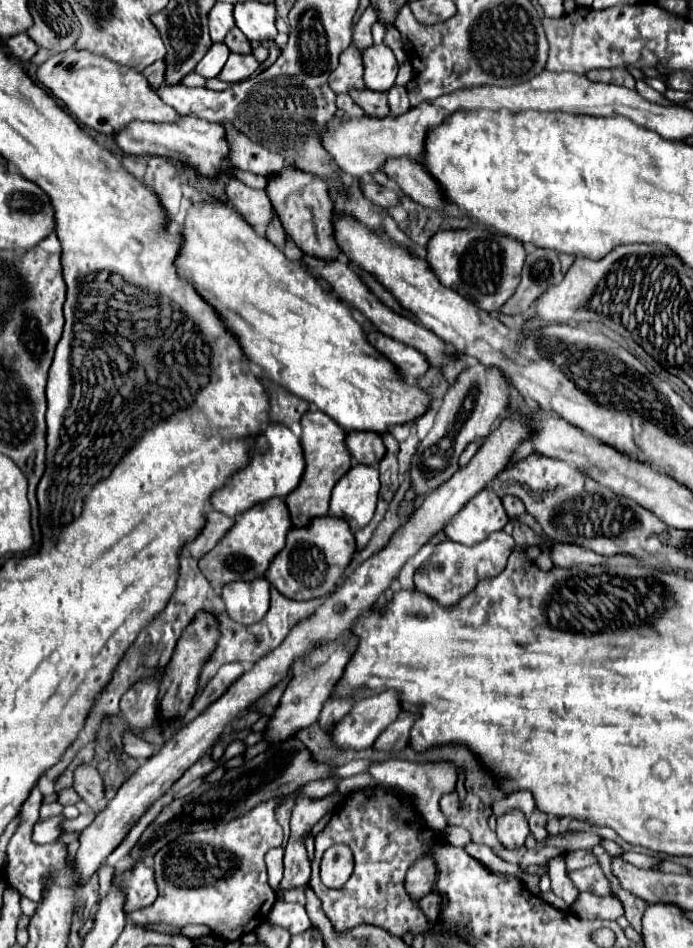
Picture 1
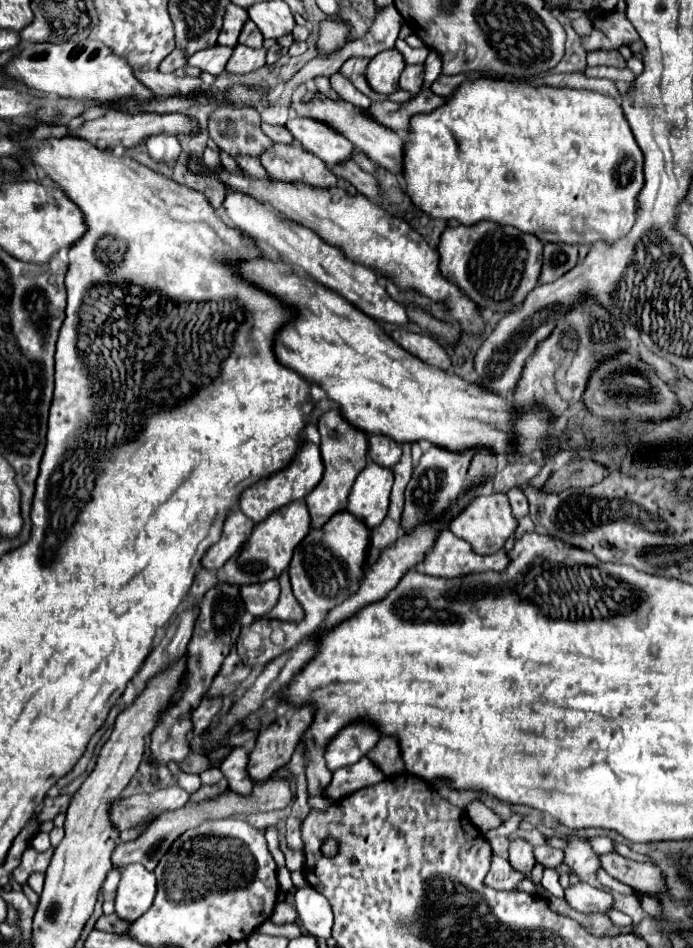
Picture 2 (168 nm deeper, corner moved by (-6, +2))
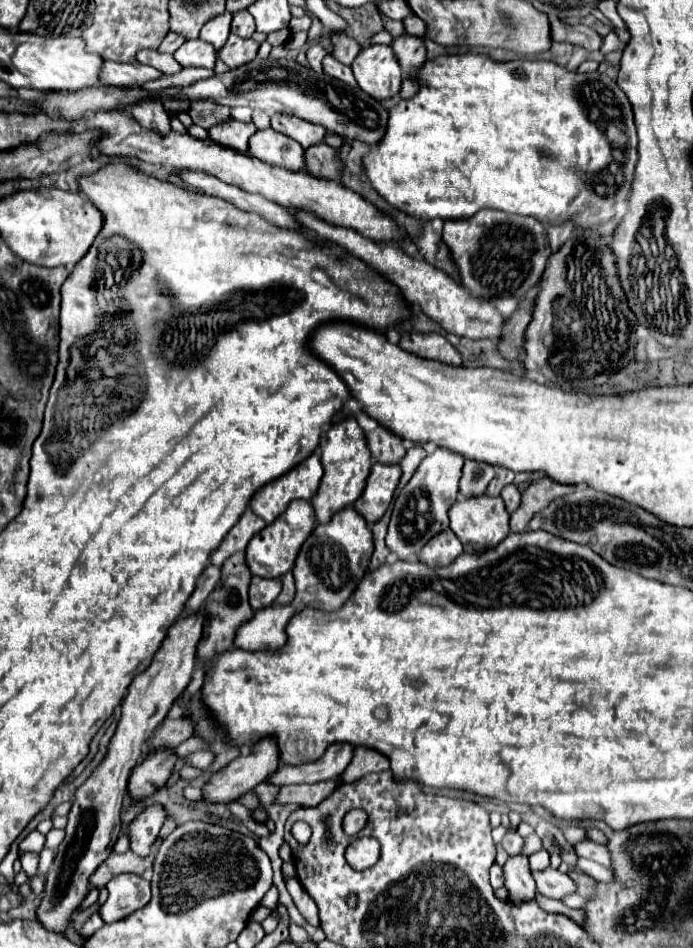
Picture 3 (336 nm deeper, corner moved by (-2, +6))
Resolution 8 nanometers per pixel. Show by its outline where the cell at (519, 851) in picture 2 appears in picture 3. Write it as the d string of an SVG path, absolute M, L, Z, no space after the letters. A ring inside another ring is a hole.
M512 856L504 864L504 878L506 878L506 890L510 902L524 902L532 900L536 896L536 884L530 874L530 864L526 856Z

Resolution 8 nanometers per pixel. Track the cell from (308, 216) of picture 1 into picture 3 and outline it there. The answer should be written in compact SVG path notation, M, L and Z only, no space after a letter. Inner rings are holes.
M258 130L248 142L248 154L256 156L274 166L282 166L286 170L302 170L304 168L304 148L296 144L296 140L268 130Z

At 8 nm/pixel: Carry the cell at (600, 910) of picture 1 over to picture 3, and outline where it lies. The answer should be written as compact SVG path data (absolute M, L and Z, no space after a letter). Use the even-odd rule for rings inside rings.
M544 868L544 870L532 870L532 876L536 880L536 888L540 894L548 896L548 898L556 898L562 900L566 894L576 890L576 884L572 882L572 878L568 874L562 874L554 868Z

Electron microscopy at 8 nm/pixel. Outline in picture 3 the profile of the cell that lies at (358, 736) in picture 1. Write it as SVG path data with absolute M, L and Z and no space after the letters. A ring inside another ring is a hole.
M332 744L322 758L308 762L304 766L278 766L270 776L268 784L286 786L286 784L314 784L340 776L348 762L352 760L354 748L350 744Z

